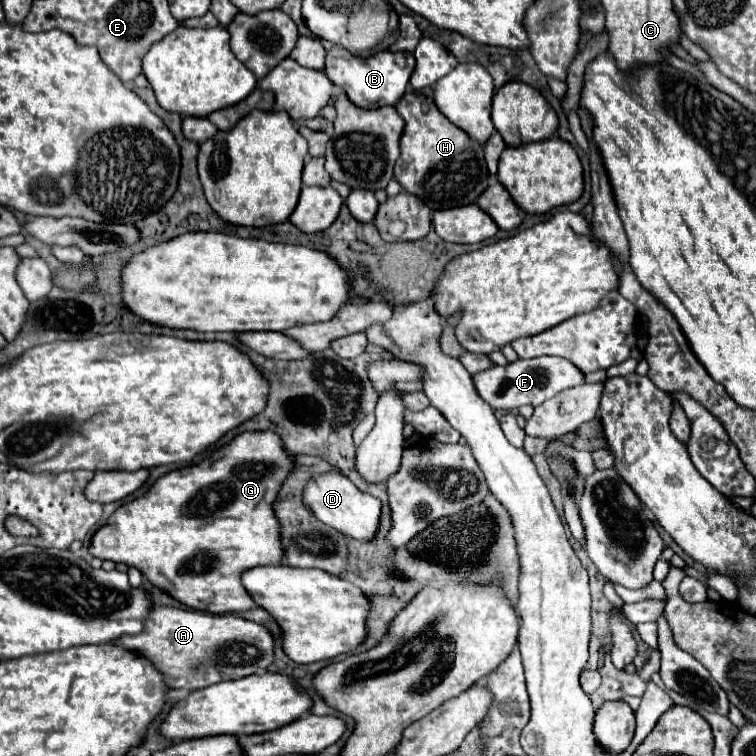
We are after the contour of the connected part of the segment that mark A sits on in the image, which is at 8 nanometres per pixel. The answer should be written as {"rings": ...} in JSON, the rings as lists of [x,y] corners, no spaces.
{"rings":[[[154,606],[146,618],[146,630],[134,638],[118,640],[120,646],[138,650],[154,662],[170,682],[170,688],[206,688],[224,680],[238,680],[250,674],[266,672],[274,662],[274,636],[262,624],[234,614],[214,616],[208,612],[182,610],[172,606]]]}

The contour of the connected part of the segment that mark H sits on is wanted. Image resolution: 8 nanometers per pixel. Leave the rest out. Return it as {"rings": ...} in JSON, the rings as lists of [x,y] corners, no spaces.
{"rings":[[[406,92],[398,100],[396,110],[406,122],[400,138],[400,158],[394,168],[394,178],[400,182],[400,186],[416,194],[432,210],[476,202],[478,196],[488,188],[488,170],[482,146],[464,130],[454,126],[436,108],[434,100],[424,94]]]}

